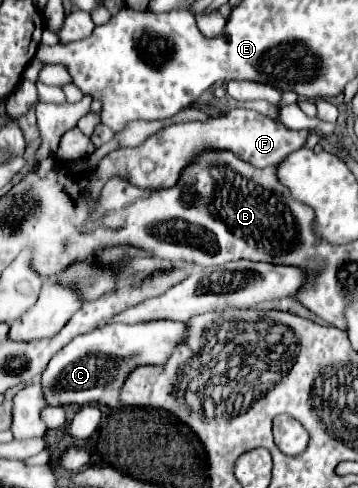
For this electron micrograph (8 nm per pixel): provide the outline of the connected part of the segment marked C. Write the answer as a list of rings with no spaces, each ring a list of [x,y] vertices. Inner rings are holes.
[[[155,319],[143,323],[111,323],[85,335],[77,335],[67,343],[45,369],[41,383],[45,397],[53,405],[85,405],[85,403],[107,403],[117,401],[127,377],[141,365],[167,365],[171,355],[181,343],[187,343],[187,327],[183,321]]]

